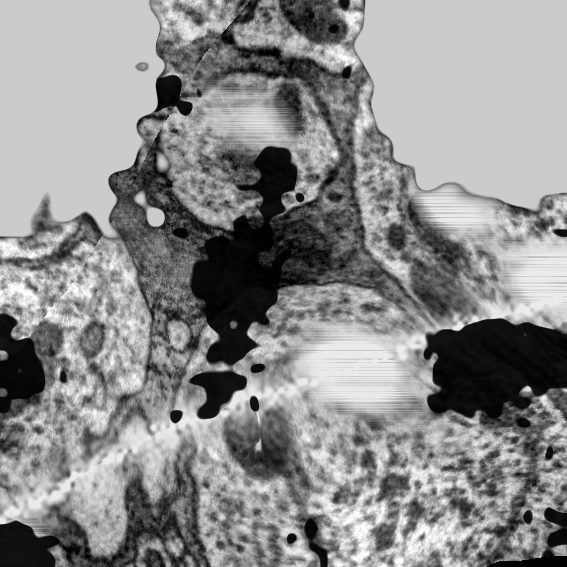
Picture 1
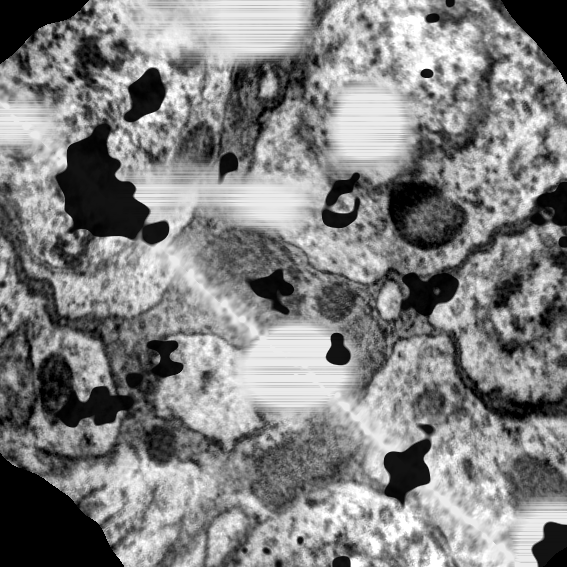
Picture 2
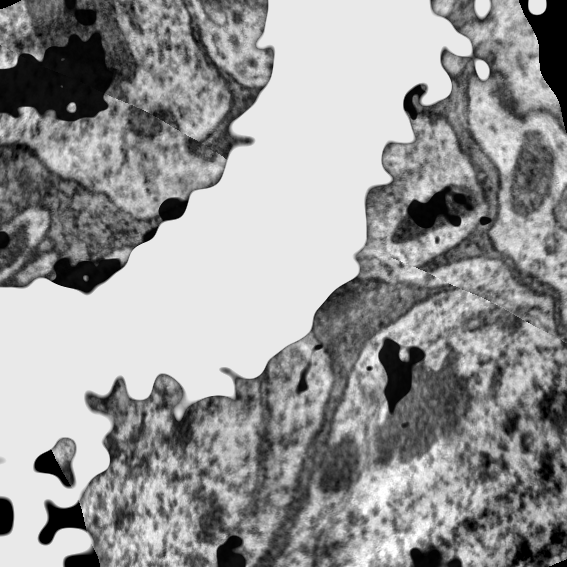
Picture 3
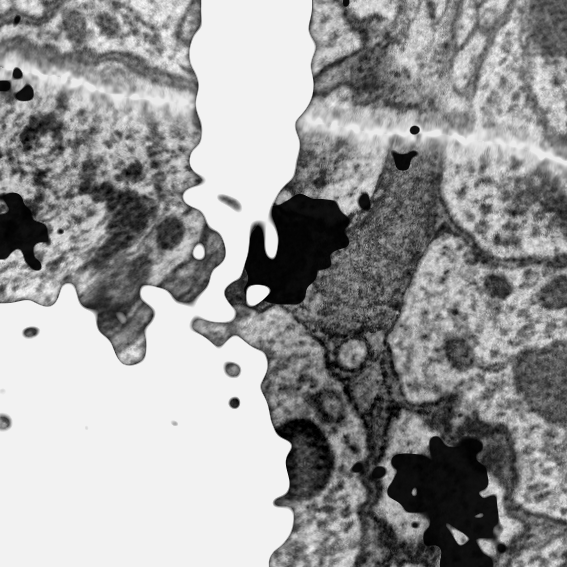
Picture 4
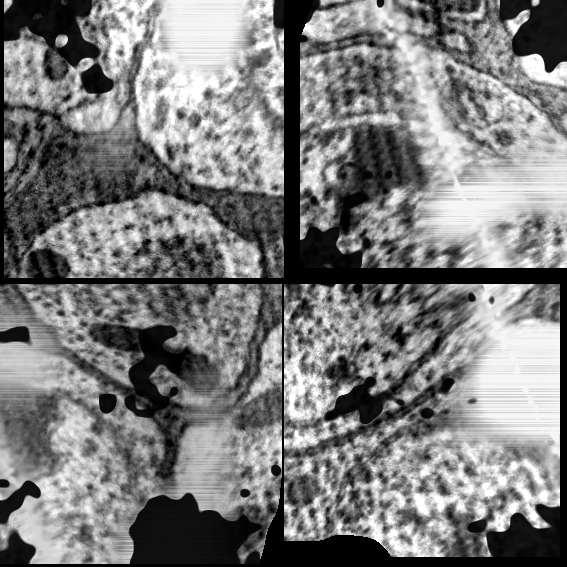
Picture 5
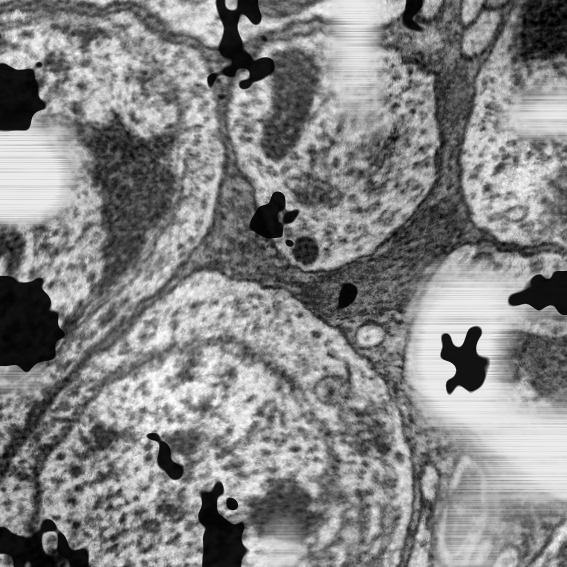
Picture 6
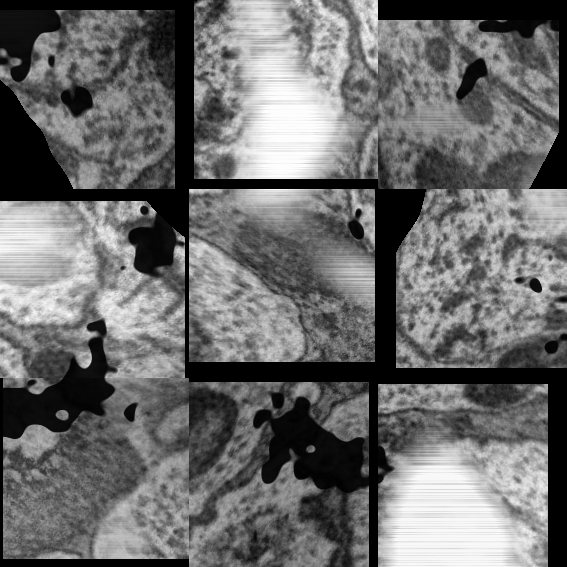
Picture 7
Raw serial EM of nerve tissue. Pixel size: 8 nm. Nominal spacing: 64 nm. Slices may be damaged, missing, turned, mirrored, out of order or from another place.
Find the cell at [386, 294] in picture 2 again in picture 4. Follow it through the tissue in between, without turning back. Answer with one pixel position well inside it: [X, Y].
[350, 355]

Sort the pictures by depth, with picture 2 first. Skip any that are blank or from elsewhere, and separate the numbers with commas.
2, 7, 4, 1, 3, 6, 5

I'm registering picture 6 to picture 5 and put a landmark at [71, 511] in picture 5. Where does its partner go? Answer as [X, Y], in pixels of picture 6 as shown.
[81, 85]

